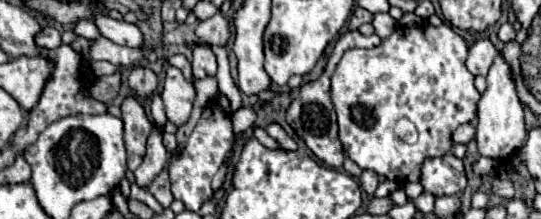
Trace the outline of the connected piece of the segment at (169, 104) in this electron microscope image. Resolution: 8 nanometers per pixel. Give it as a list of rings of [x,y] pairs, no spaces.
[[[174,66],[166,68],[166,80],[162,88],[162,102],[164,102],[164,112],[166,118],[174,126],[182,126],[188,122],[190,112],[192,112],[192,102],[196,96],[194,84],[186,82],[182,72]]]

